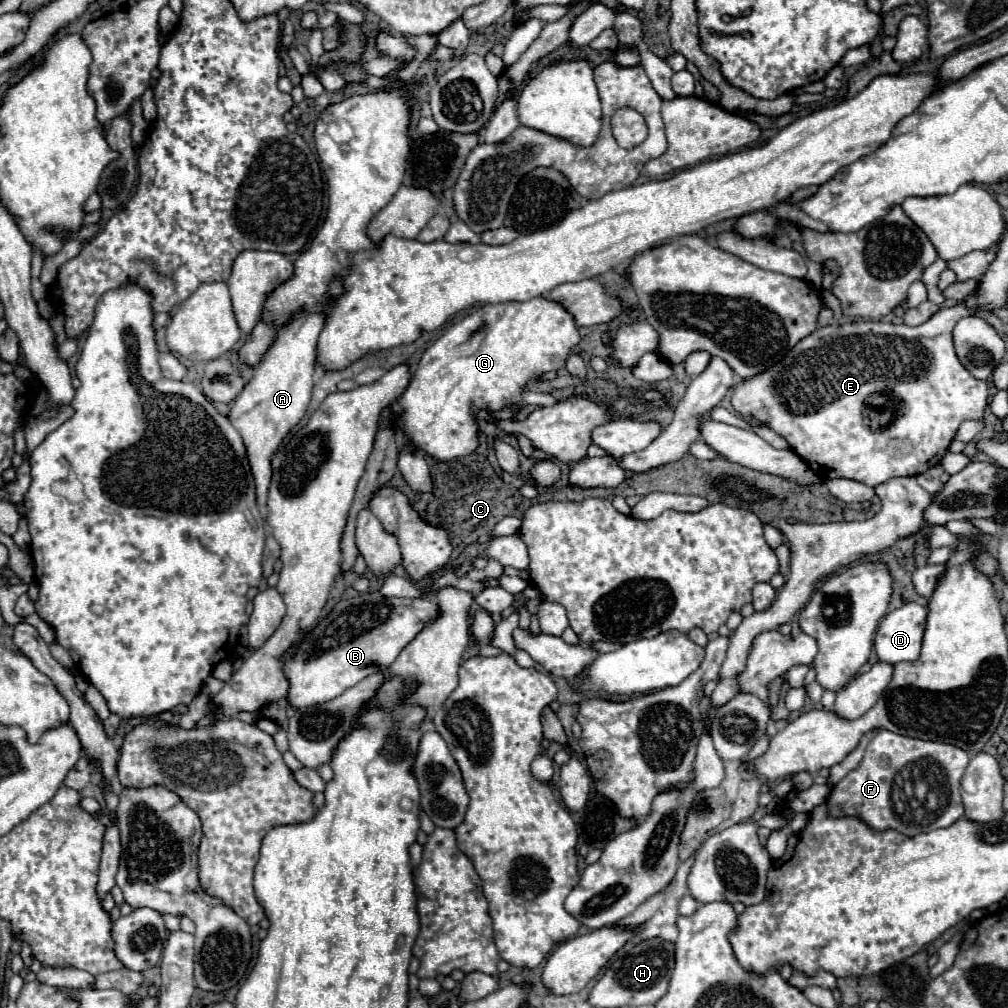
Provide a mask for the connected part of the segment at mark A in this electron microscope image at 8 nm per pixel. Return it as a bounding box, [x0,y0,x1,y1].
[229,313,325,507]

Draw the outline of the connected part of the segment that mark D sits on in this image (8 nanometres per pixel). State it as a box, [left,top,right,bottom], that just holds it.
[875,603,929,665]

